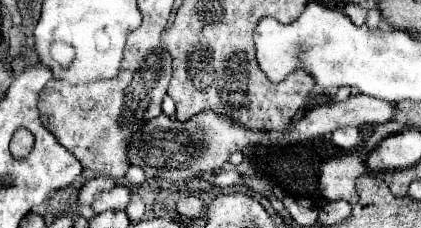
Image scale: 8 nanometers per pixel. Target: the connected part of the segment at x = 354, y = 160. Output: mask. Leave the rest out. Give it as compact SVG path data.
M356 148L348 154L344 154L342 158L334 158L334 160L328 160L320 166L320 182L318 186L324 190L324 196L328 200L348 200L352 206L358 202L358 194L356 194L356 178L360 176L374 176L372 172L368 172L366 168L366 148Z

